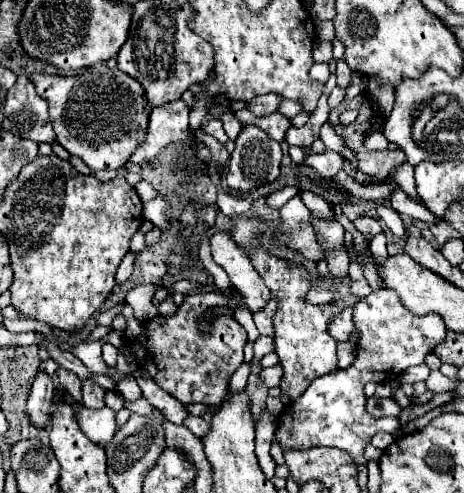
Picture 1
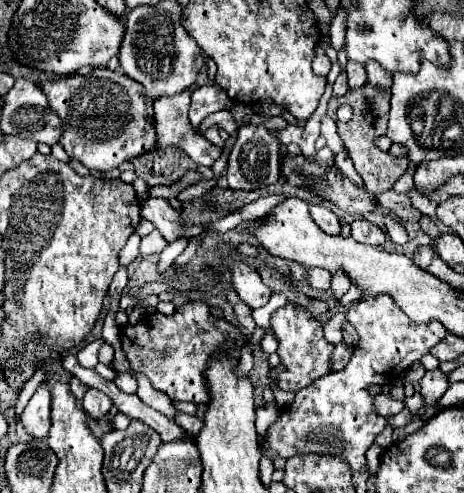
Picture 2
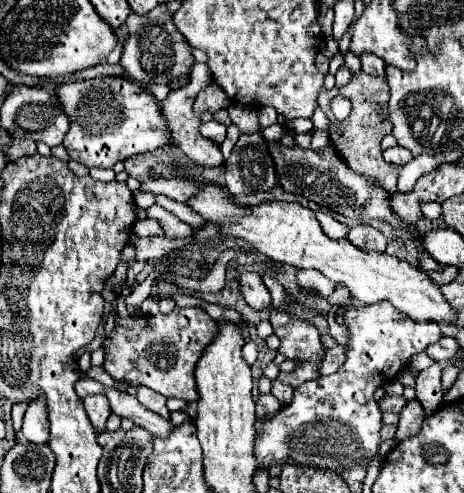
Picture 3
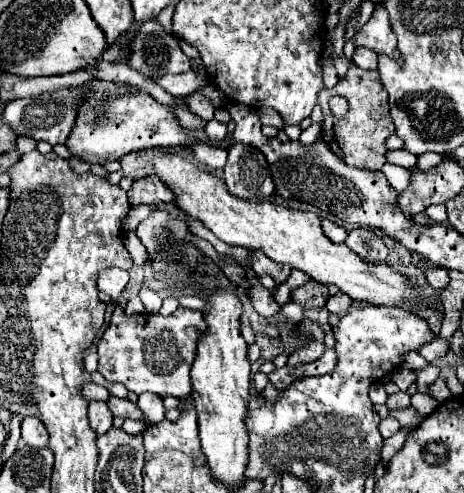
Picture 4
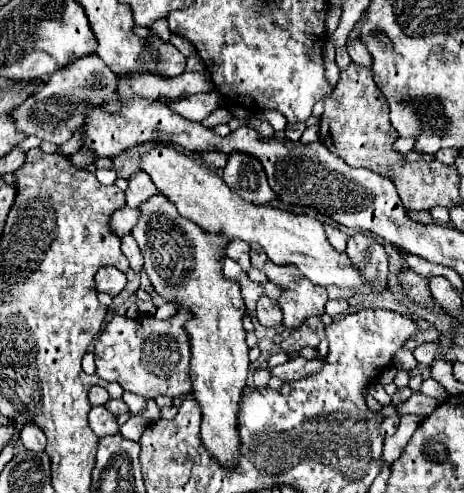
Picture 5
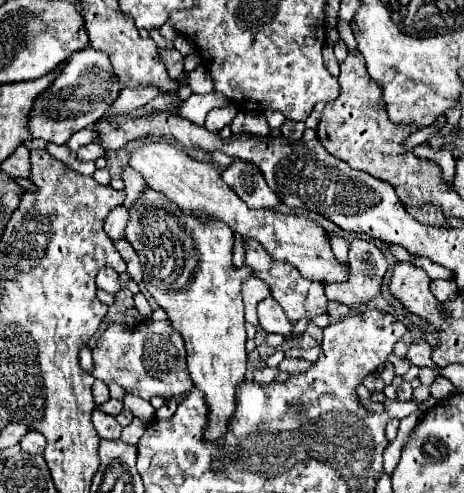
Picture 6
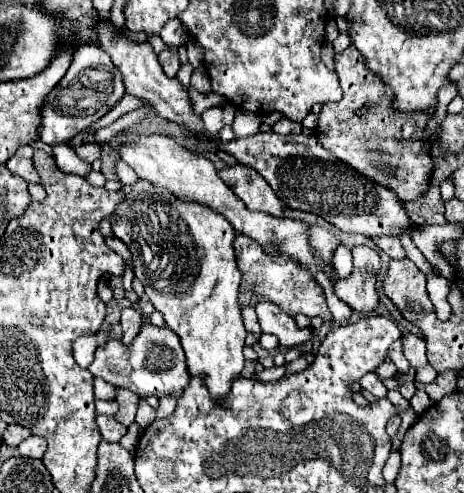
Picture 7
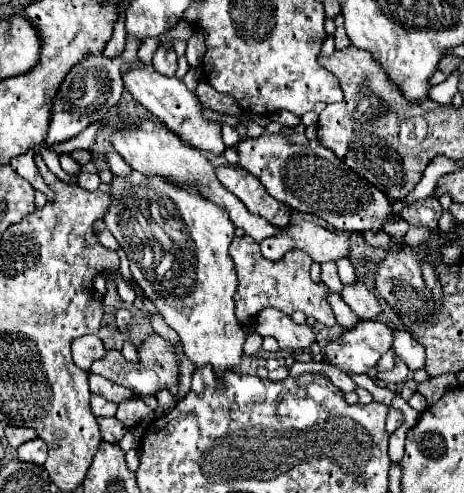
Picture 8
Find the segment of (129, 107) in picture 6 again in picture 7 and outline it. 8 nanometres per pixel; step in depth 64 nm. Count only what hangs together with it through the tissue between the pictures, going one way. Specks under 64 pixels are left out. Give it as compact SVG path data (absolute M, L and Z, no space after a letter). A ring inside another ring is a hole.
M125 93L122 99L107 114L100 118L98 122L95 122L92 124L92 126L90 126L90 132L96 132L96 130L112 124L118 118L122 117L128 112L140 108L143 105L144 102L142 98Z

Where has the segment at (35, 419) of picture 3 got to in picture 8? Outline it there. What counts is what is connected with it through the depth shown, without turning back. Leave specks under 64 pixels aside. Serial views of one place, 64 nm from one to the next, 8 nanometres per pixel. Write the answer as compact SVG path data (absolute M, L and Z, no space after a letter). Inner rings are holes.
M36 438L36 440L24 442L18 448L18 458L24 460L24 462L34 462L34 464L42 466L44 460L46 460L46 444L44 444L44 440Z

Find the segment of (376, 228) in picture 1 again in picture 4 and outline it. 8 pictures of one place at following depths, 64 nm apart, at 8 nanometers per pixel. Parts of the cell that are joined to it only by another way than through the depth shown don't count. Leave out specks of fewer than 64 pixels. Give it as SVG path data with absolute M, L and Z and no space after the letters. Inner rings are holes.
M356 228L348 233L346 245L360 258L368 262L384 262L386 260L386 244L380 236L376 236L370 228Z

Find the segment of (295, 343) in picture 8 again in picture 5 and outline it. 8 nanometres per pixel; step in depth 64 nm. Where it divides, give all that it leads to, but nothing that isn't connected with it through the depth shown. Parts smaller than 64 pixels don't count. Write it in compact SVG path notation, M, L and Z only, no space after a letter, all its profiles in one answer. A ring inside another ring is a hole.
M262 296L258 300L258 306L256 306L256 318L258 318L258 322L262 326L274 328L274 326L282 324L282 310L280 310L280 306L278 306L276 300Z

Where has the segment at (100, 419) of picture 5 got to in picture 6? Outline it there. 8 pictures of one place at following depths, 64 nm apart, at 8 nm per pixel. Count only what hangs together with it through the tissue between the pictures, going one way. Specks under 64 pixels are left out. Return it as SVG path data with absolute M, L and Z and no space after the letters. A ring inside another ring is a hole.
M98 408L92 412L92 424L94 424L94 428L96 428L100 438L108 438L108 440L120 438L122 426L116 422L114 416L110 416L106 412L100 412Z

